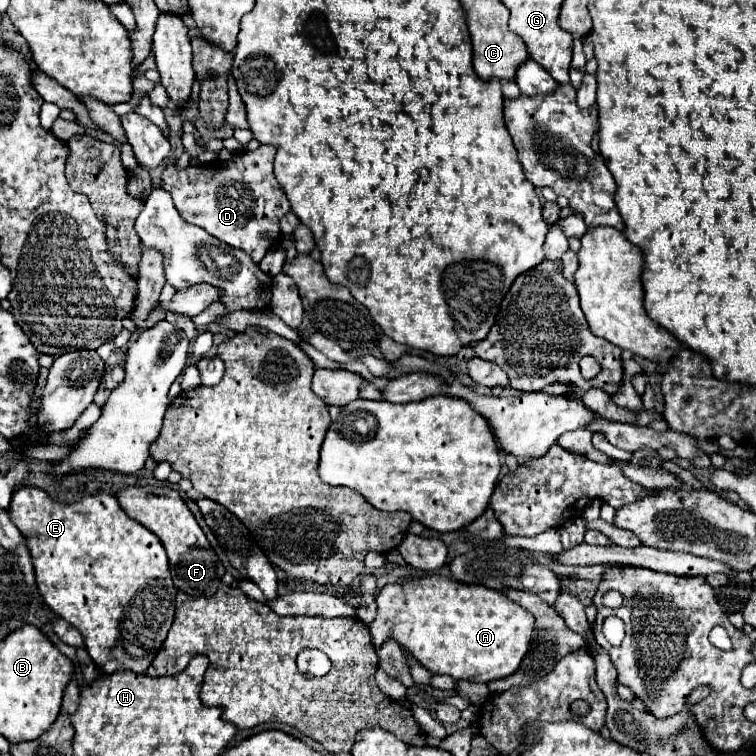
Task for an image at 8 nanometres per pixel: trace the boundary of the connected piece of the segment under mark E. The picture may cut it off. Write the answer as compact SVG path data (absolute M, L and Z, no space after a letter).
M19 488L13 494L9 518L27 540L43 602L81 632L85 648L99 670L103 674L113 674L117 670L145 672L165 642L175 616L177 590L171 582L161 540L145 526L131 520L121 510L117 498L109 494L93 494L73 504L61 504L51 500L43 490Z

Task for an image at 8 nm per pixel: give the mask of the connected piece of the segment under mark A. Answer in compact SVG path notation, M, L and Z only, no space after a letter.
M429 574L403 584L387 584L377 594L377 618L369 624L369 632L377 650L383 646L383 642L395 640L433 674L449 674L453 680L491 682L505 678L519 668L529 650L533 624L535 618L499 590L485 586L465 586L453 578Z

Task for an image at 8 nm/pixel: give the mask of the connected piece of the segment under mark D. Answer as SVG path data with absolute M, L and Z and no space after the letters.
M259 146L257 150L243 150L231 160L217 160L213 164L199 164L177 168L169 162L161 174L161 188L167 190L179 210L181 218L197 224L221 242L239 248L259 262L281 236L279 220L291 206L273 174L273 146Z

